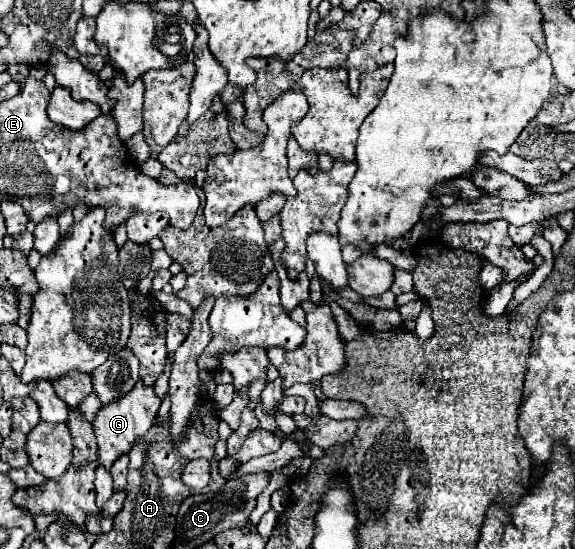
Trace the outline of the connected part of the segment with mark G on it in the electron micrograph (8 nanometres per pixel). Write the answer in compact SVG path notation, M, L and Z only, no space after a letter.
M137 380L135 386L127 394L109 402L107 406L99 408L99 412L95 414L95 420L93 420L93 430L95 430L95 436L97 436L99 464L103 464L109 470L111 464L119 456L127 454L133 448L135 438L139 434L147 434L147 430L153 426L159 404L161 404L161 398L155 394L153 386L147 386L147 384L143 384L143 380Z

